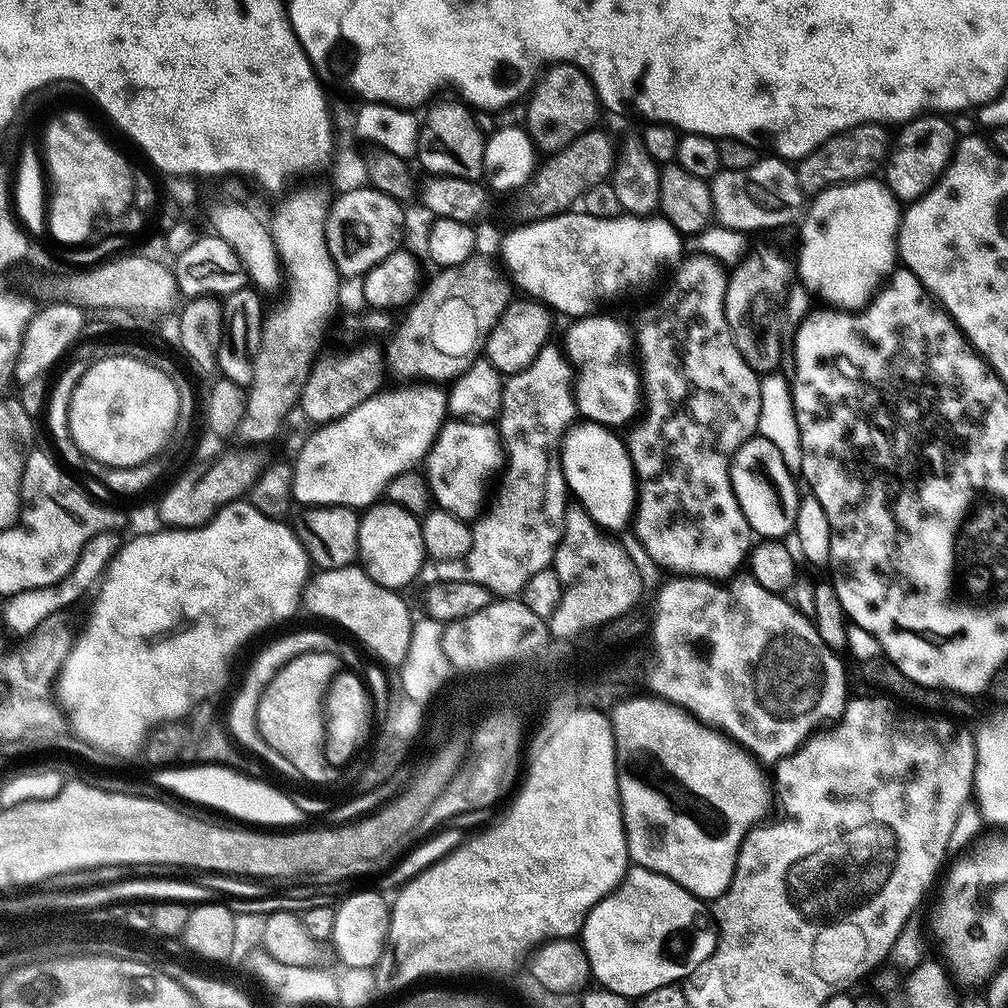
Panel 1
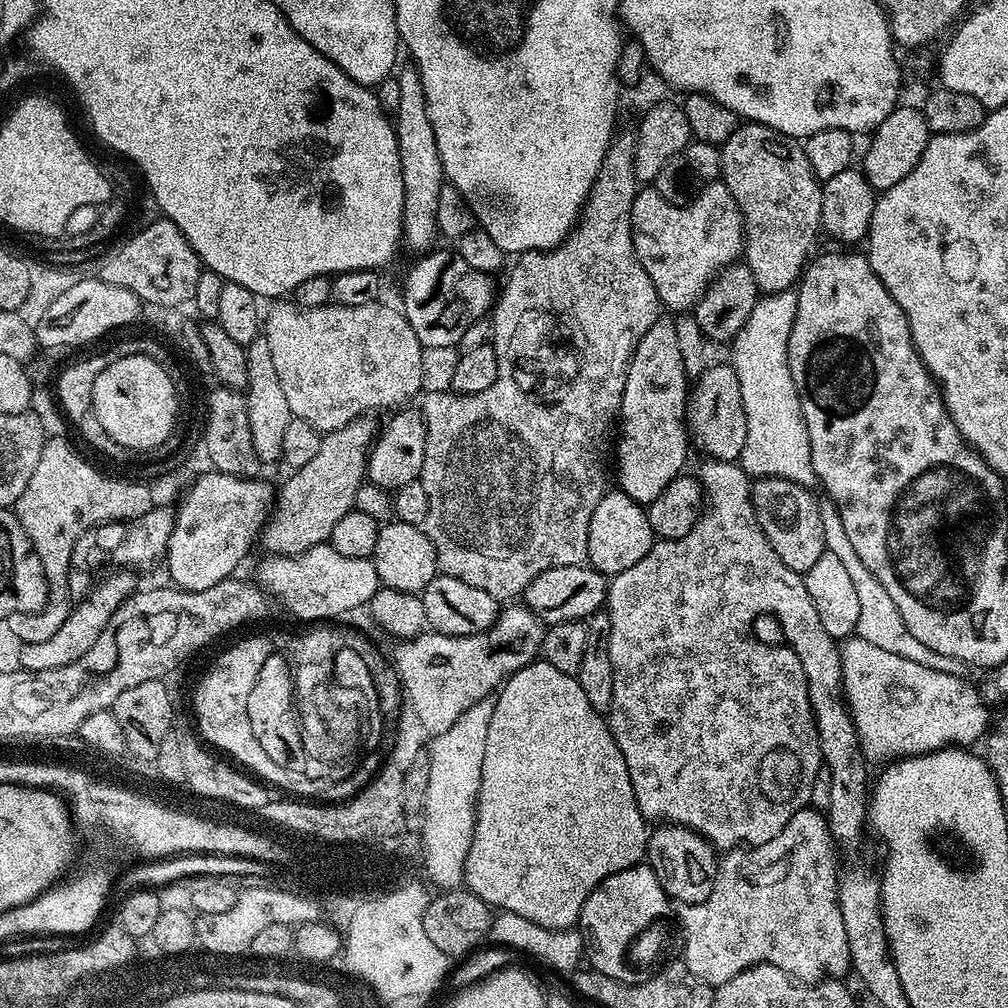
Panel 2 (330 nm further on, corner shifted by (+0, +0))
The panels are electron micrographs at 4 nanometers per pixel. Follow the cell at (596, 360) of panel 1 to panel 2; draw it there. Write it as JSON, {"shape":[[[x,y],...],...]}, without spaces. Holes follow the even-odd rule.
{"shape":[[[724,362],[716,369],[705,371],[699,377],[700,384],[687,401],[686,427],[690,440],[713,460],[739,461],[742,446],[746,446],[746,406],[742,406],[742,386],[738,384],[738,374],[731,363]]]}

